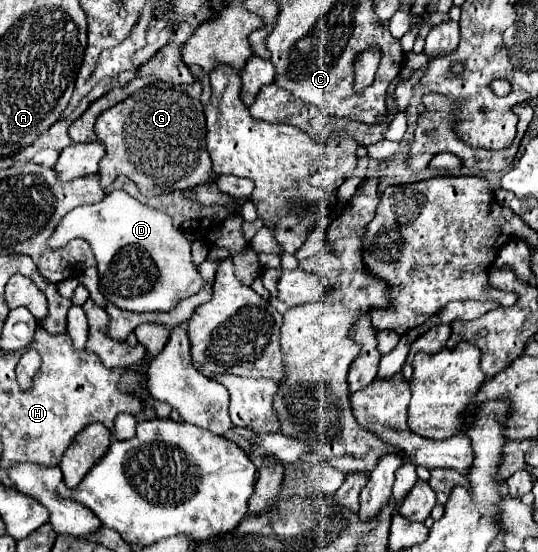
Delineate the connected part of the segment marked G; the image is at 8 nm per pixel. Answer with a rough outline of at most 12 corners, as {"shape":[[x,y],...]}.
{"shape":[[153,82],[71,144],[61,180],[145,196],[217,182],[199,82]]}

